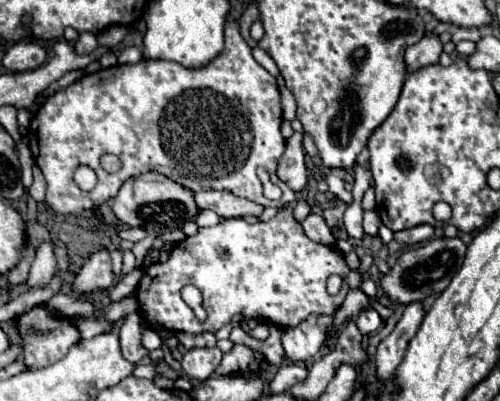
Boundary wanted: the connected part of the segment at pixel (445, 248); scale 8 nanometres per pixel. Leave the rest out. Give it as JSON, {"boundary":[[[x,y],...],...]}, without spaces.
{"boundary":[[[458,236],[432,238],[426,244],[404,252],[394,264],[394,268],[390,268],[390,272],[382,276],[382,288],[392,300],[402,304],[420,302],[430,294],[440,294],[450,284],[454,274],[460,270],[460,264],[464,262],[464,254],[466,254],[466,244]]]}

